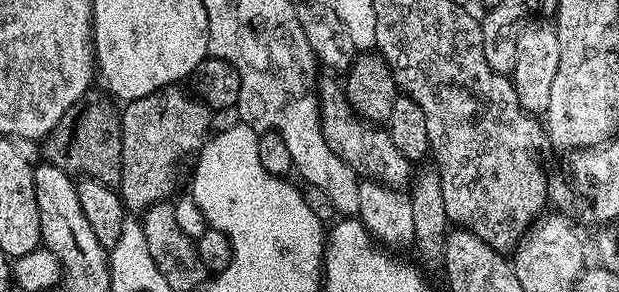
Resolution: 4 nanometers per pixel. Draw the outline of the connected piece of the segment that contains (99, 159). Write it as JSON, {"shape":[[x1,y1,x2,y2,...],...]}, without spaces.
{"shape":[[87,93,48,133,41,144,45,162,64,169,72,177,95,179,107,185,117,185,122,176,122,125,117,110,110,108,110,103,102,95]]}

